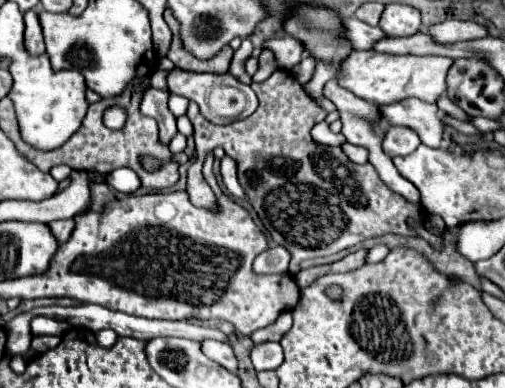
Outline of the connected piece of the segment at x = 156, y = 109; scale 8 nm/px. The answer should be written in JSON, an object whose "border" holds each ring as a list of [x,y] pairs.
{"border":[[[148,88],[142,96],[142,102],[140,102],[140,112],[144,116],[152,116],[158,122],[160,144],[164,144],[164,146],[168,146],[170,140],[174,138],[174,134],[178,132],[176,130],[176,118],[168,110],[166,102],[168,102],[168,92],[154,90],[154,88]]]}

